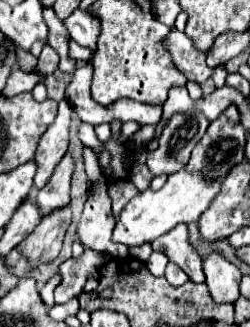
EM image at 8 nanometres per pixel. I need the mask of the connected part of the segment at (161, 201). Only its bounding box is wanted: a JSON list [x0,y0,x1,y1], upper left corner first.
[113,169,219,247]

